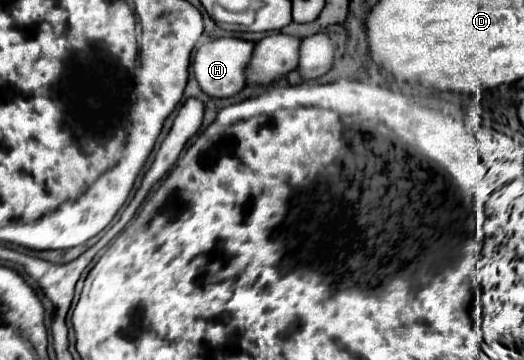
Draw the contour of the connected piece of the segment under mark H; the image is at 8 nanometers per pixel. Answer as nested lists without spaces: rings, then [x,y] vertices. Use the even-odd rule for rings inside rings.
[[[223,37],[201,45],[193,59],[193,73],[201,91],[207,93],[209,97],[231,97],[239,93],[245,87],[245,67],[247,61],[251,59],[251,49],[253,49],[251,41],[235,37]]]

